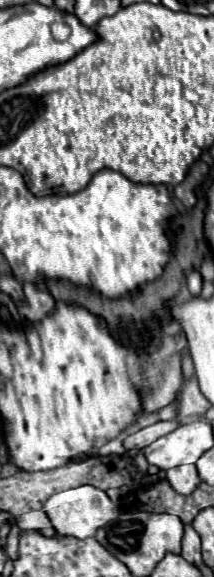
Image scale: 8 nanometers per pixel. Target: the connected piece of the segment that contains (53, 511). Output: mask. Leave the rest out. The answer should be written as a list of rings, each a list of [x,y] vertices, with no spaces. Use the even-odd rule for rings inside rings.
[[[81,485],[75,489],[55,493],[51,499],[47,499],[43,509],[49,515],[53,527],[59,535],[71,535],[77,539],[93,537],[99,527],[107,525],[109,521],[115,521],[119,515],[119,507],[107,497],[107,493],[97,487],[91,487],[91,485]]]

